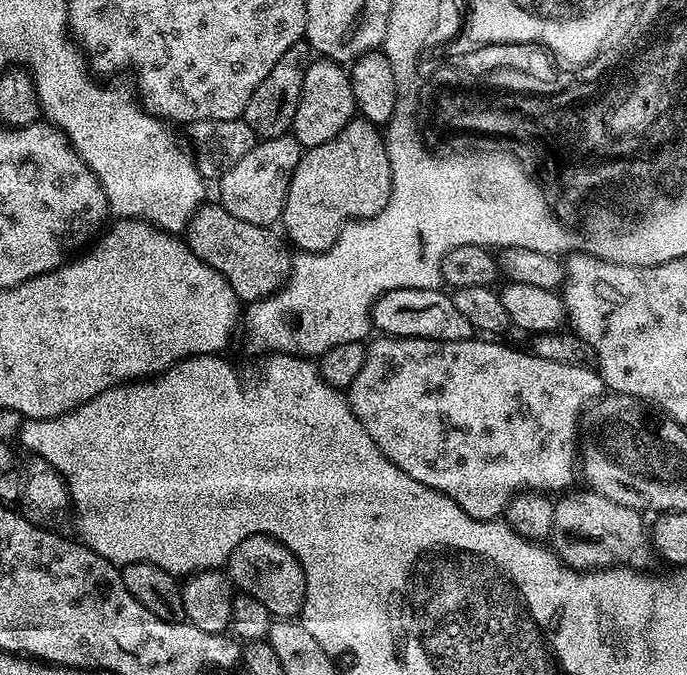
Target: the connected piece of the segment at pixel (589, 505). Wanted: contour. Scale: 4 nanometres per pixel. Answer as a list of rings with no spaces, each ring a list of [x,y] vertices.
[[[568,490],[555,501],[553,518],[555,527],[570,536],[586,540],[572,540],[568,553],[562,560],[567,567],[577,570],[599,570],[613,566],[627,566],[637,570],[654,559],[654,549],[650,539],[650,528],[639,511],[630,506],[622,506],[600,492]]]

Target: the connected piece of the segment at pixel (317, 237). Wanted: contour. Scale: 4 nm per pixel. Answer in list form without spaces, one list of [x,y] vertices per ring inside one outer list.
[[[353,118],[330,142],[301,155],[286,194],[283,235],[299,251],[324,252],[351,221],[377,216],[391,193],[390,162],[381,129],[363,118]]]

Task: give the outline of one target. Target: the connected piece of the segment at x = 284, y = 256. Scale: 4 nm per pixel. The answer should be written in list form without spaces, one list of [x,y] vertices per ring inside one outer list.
[[[205,202],[190,218],[186,243],[193,254],[206,262],[206,266],[218,270],[218,274],[230,282],[234,294],[241,302],[251,302],[279,292],[287,285],[288,273],[292,270],[293,253],[288,252],[289,245],[279,231],[272,231],[276,230],[234,218],[234,214],[230,214],[219,202]]]

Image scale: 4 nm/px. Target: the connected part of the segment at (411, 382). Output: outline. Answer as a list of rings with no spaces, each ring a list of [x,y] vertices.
[[[381,335],[376,339],[380,340],[374,341],[375,339],[373,339],[367,345],[362,370],[358,370],[358,378],[354,378],[354,382],[346,390],[348,404],[352,407],[352,412],[358,418],[358,422],[362,422],[366,434],[370,434],[370,438],[374,438],[378,450],[382,450],[382,454],[386,454],[386,458],[390,458],[390,462],[394,462],[394,466],[398,466],[406,474],[410,474],[410,478],[446,494],[451,500],[458,502],[458,506],[462,510],[466,510],[466,514],[470,514],[470,518],[479,520],[494,520],[503,517],[509,502],[521,490],[560,494],[575,485],[572,483],[576,480],[576,468],[578,472],[576,423],[579,420],[581,423],[582,413],[605,391],[604,380],[595,367],[547,361],[546,358],[535,356],[528,350],[519,352],[516,348],[495,344],[492,341],[495,339],[492,338],[445,342],[445,340],[427,340],[409,336]]]

